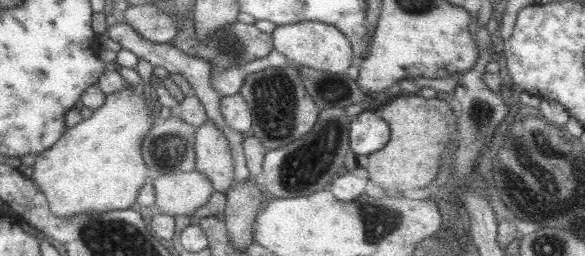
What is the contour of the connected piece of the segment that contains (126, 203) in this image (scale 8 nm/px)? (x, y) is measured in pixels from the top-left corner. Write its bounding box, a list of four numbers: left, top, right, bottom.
[32,85,156,219]

